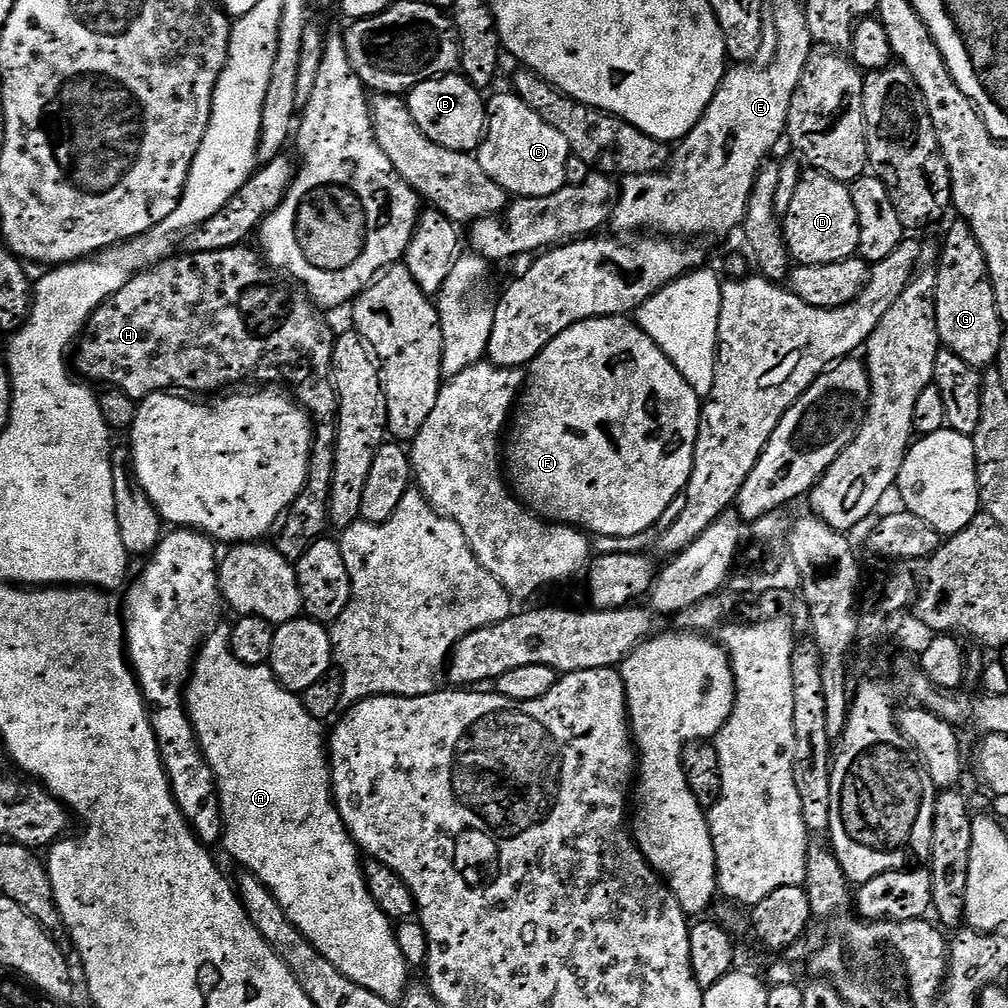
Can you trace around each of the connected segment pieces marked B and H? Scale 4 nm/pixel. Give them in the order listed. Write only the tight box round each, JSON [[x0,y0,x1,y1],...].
[[406,75,486,153],[74,246,333,402]]

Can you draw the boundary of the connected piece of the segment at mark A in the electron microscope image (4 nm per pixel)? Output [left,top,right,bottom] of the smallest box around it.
[186,643,410,1005]

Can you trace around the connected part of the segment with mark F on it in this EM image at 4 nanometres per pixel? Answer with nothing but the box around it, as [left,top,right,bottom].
[506,316,701,536]

